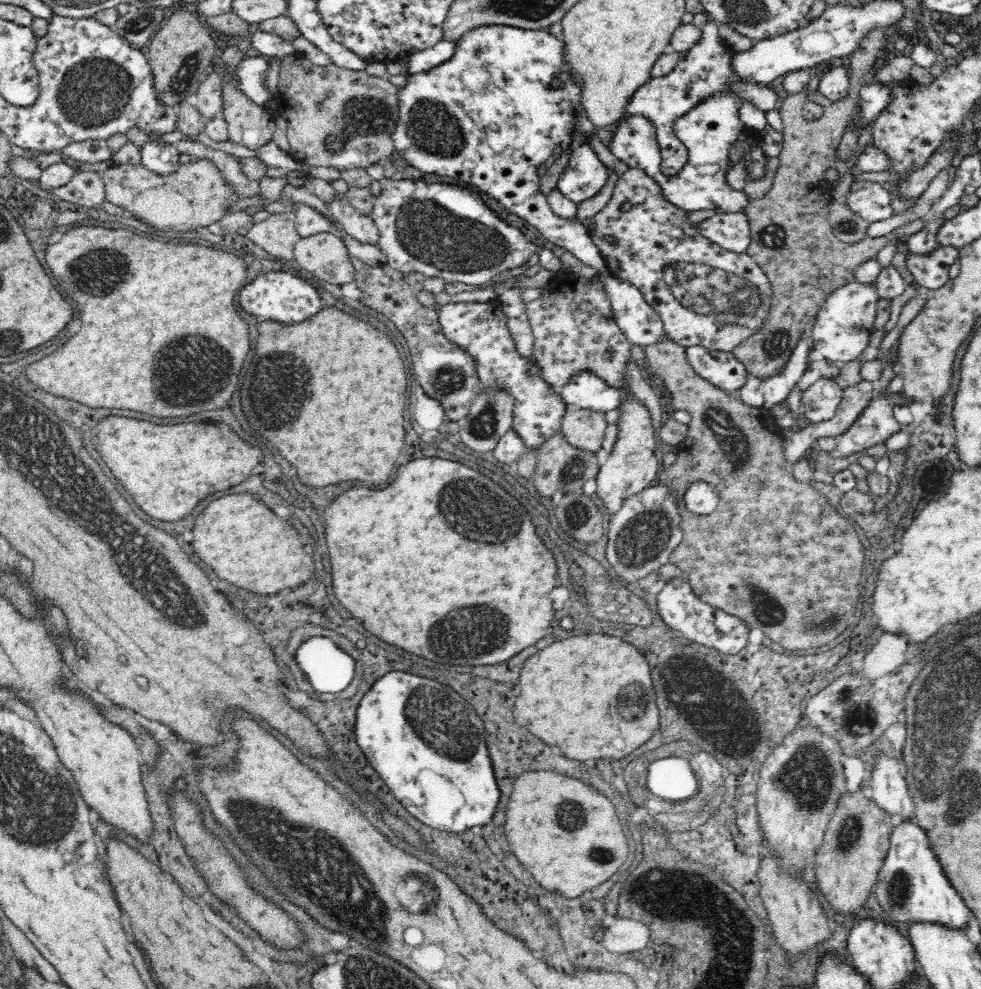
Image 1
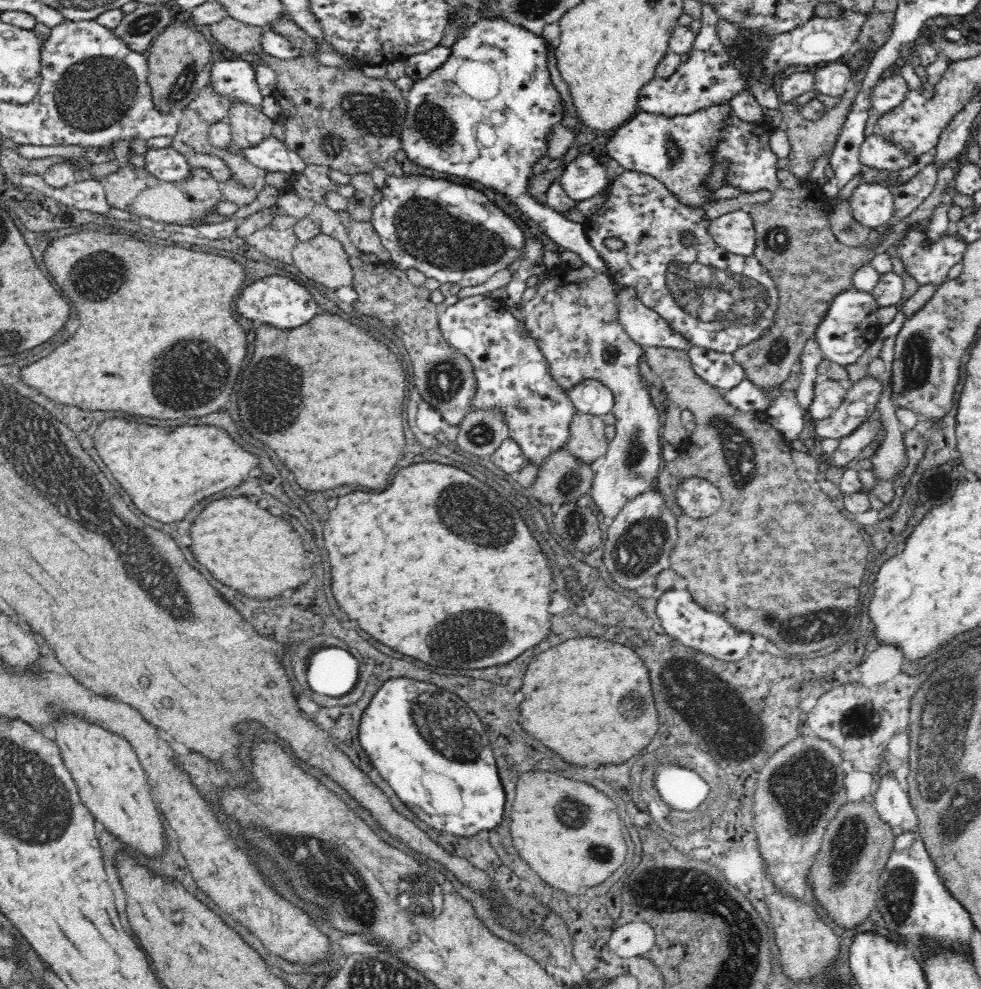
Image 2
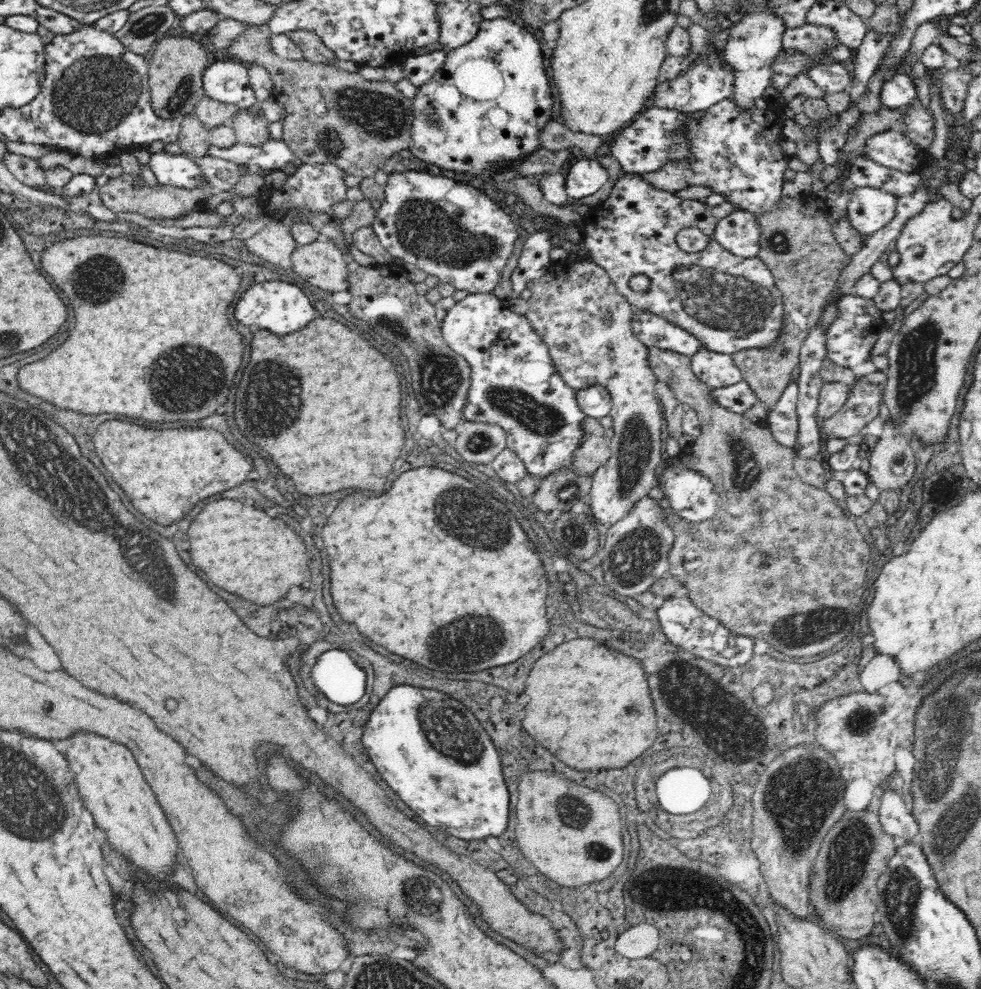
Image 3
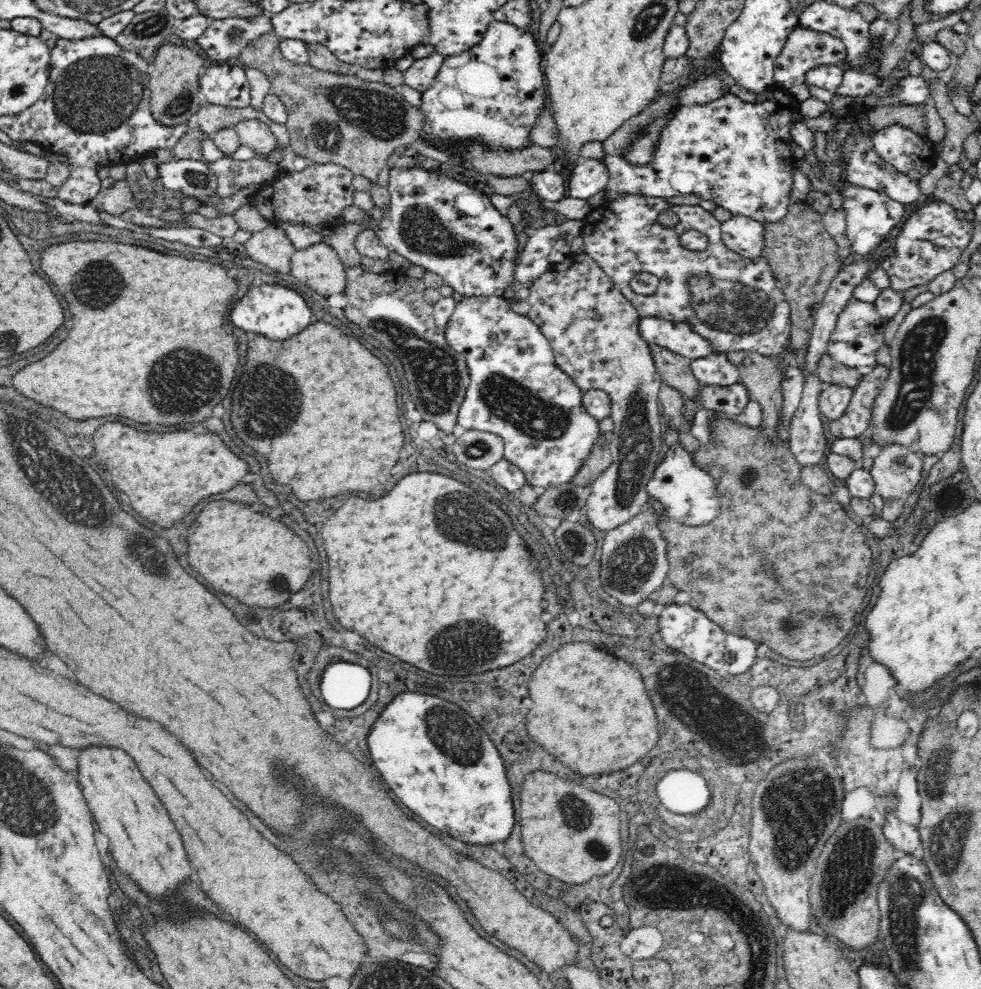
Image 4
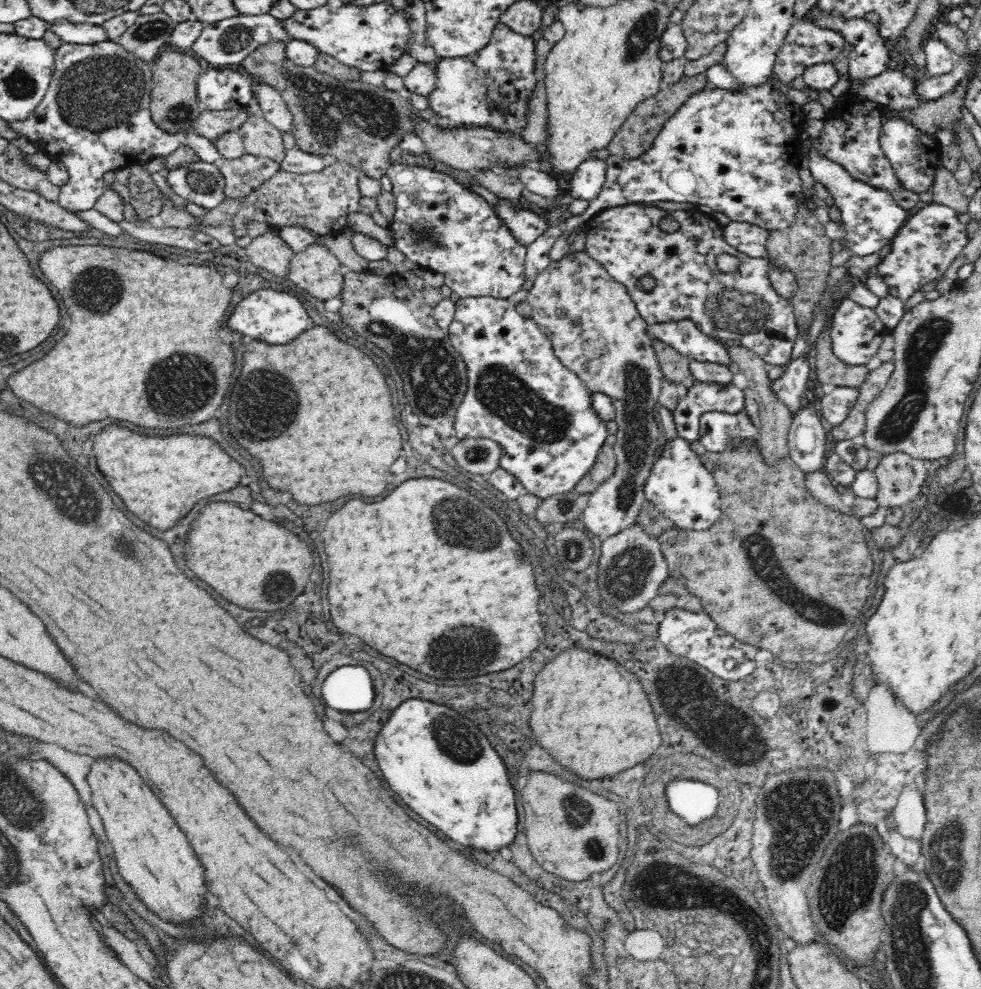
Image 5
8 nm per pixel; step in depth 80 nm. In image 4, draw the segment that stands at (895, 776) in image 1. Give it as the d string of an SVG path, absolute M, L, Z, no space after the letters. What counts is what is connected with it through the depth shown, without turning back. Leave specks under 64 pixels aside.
M890 813L886 817L883 833L898 855L913 855L921 844L919 831L900 822L895 814Z

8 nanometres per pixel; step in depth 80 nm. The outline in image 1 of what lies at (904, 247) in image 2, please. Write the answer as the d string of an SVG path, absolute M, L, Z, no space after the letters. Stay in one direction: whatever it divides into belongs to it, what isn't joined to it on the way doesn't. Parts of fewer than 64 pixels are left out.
M938 244L932 252L918 254L907 248L904 253L906 253L908 271L914 281L934 291L950 281L949 267L959 258L960 248Z

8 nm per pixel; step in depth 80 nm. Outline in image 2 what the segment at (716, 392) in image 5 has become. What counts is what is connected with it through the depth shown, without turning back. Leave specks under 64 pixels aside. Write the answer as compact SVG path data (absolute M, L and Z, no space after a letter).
M746 378L734 388L722 390L725 402L738 410L742 410L742 412L762 411L771 405L778 394L778 391L766 393Z

